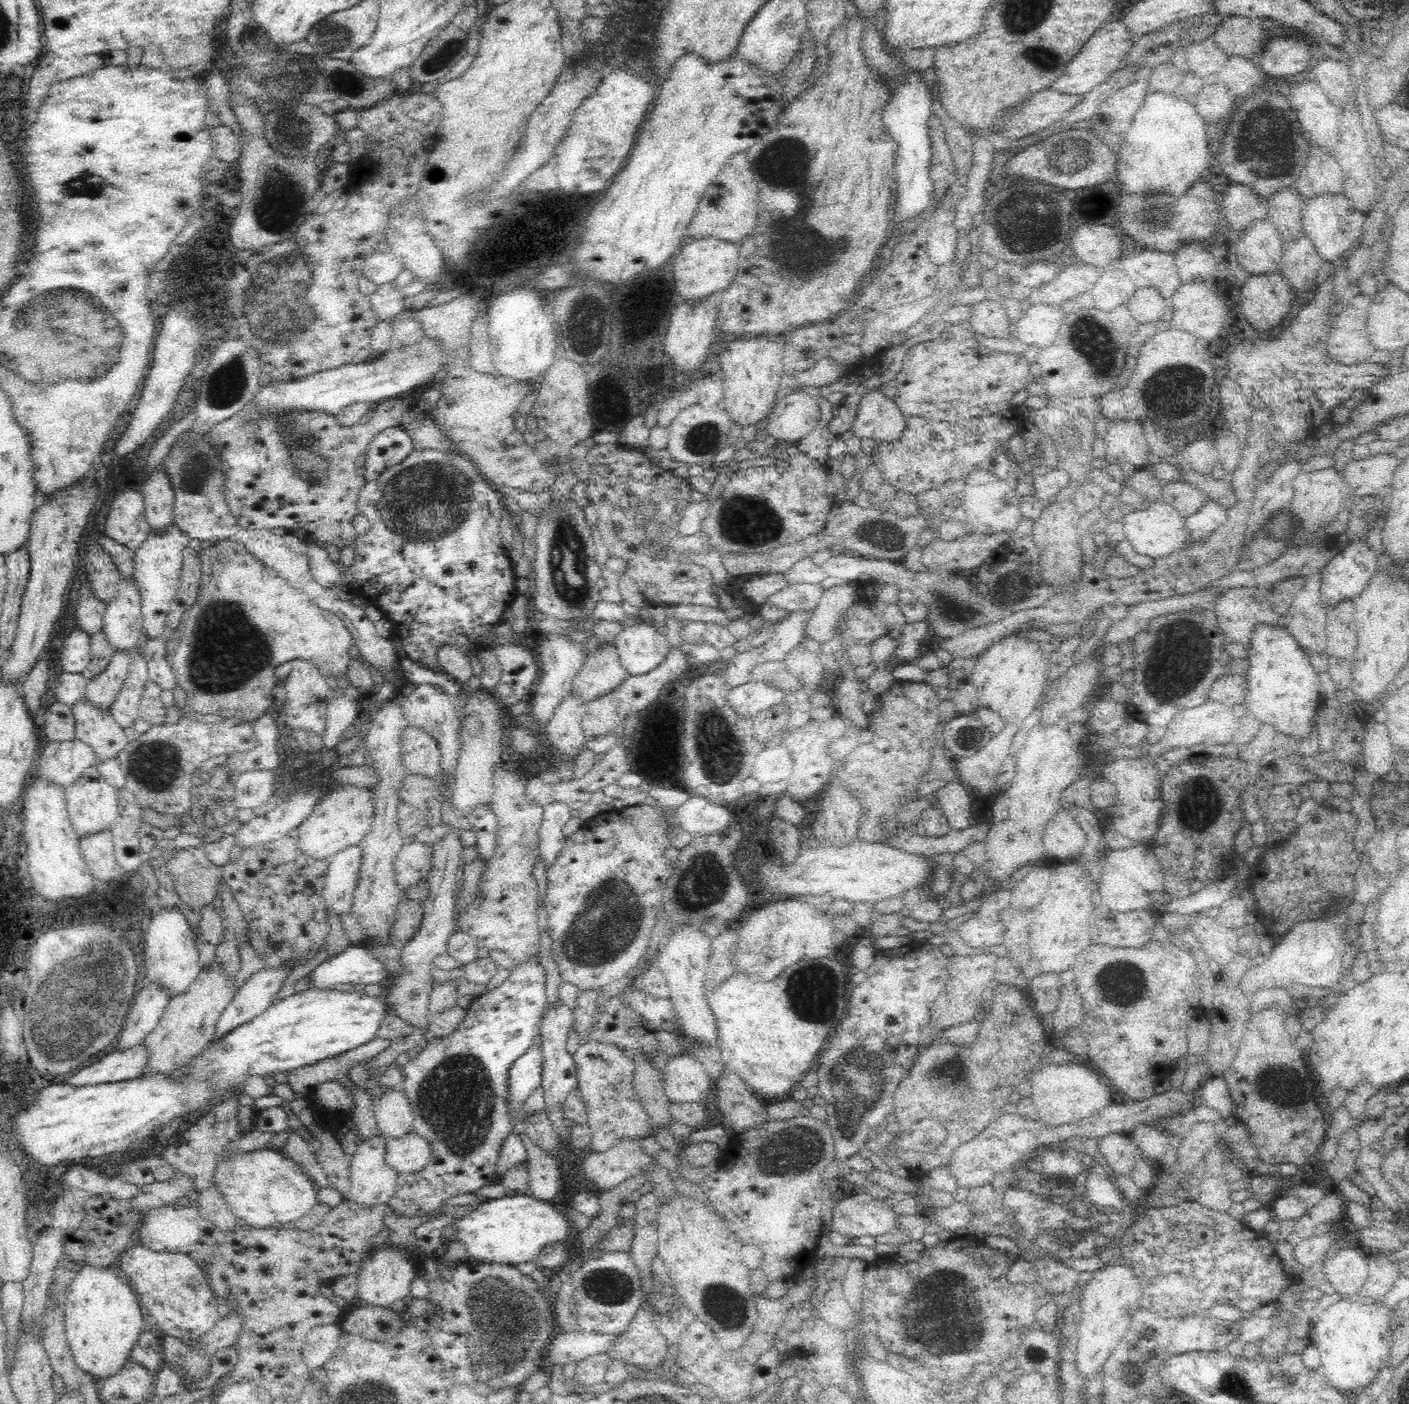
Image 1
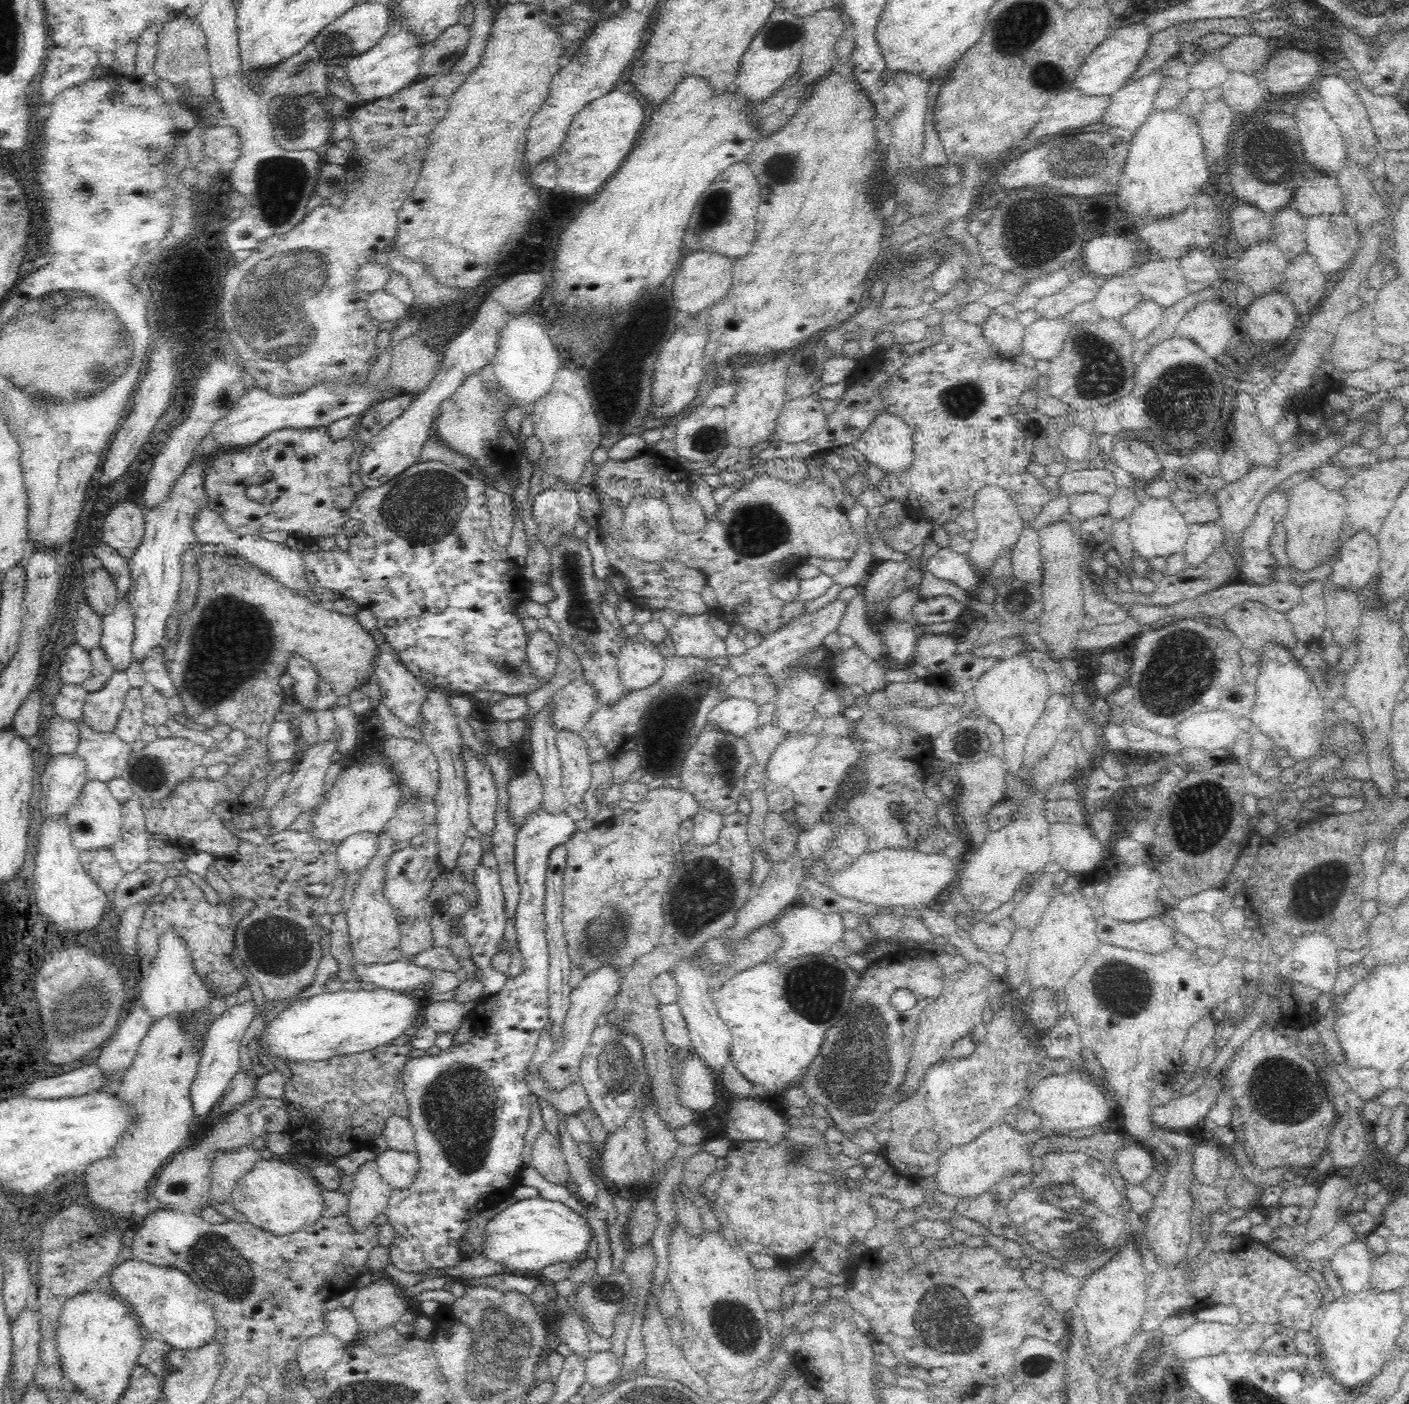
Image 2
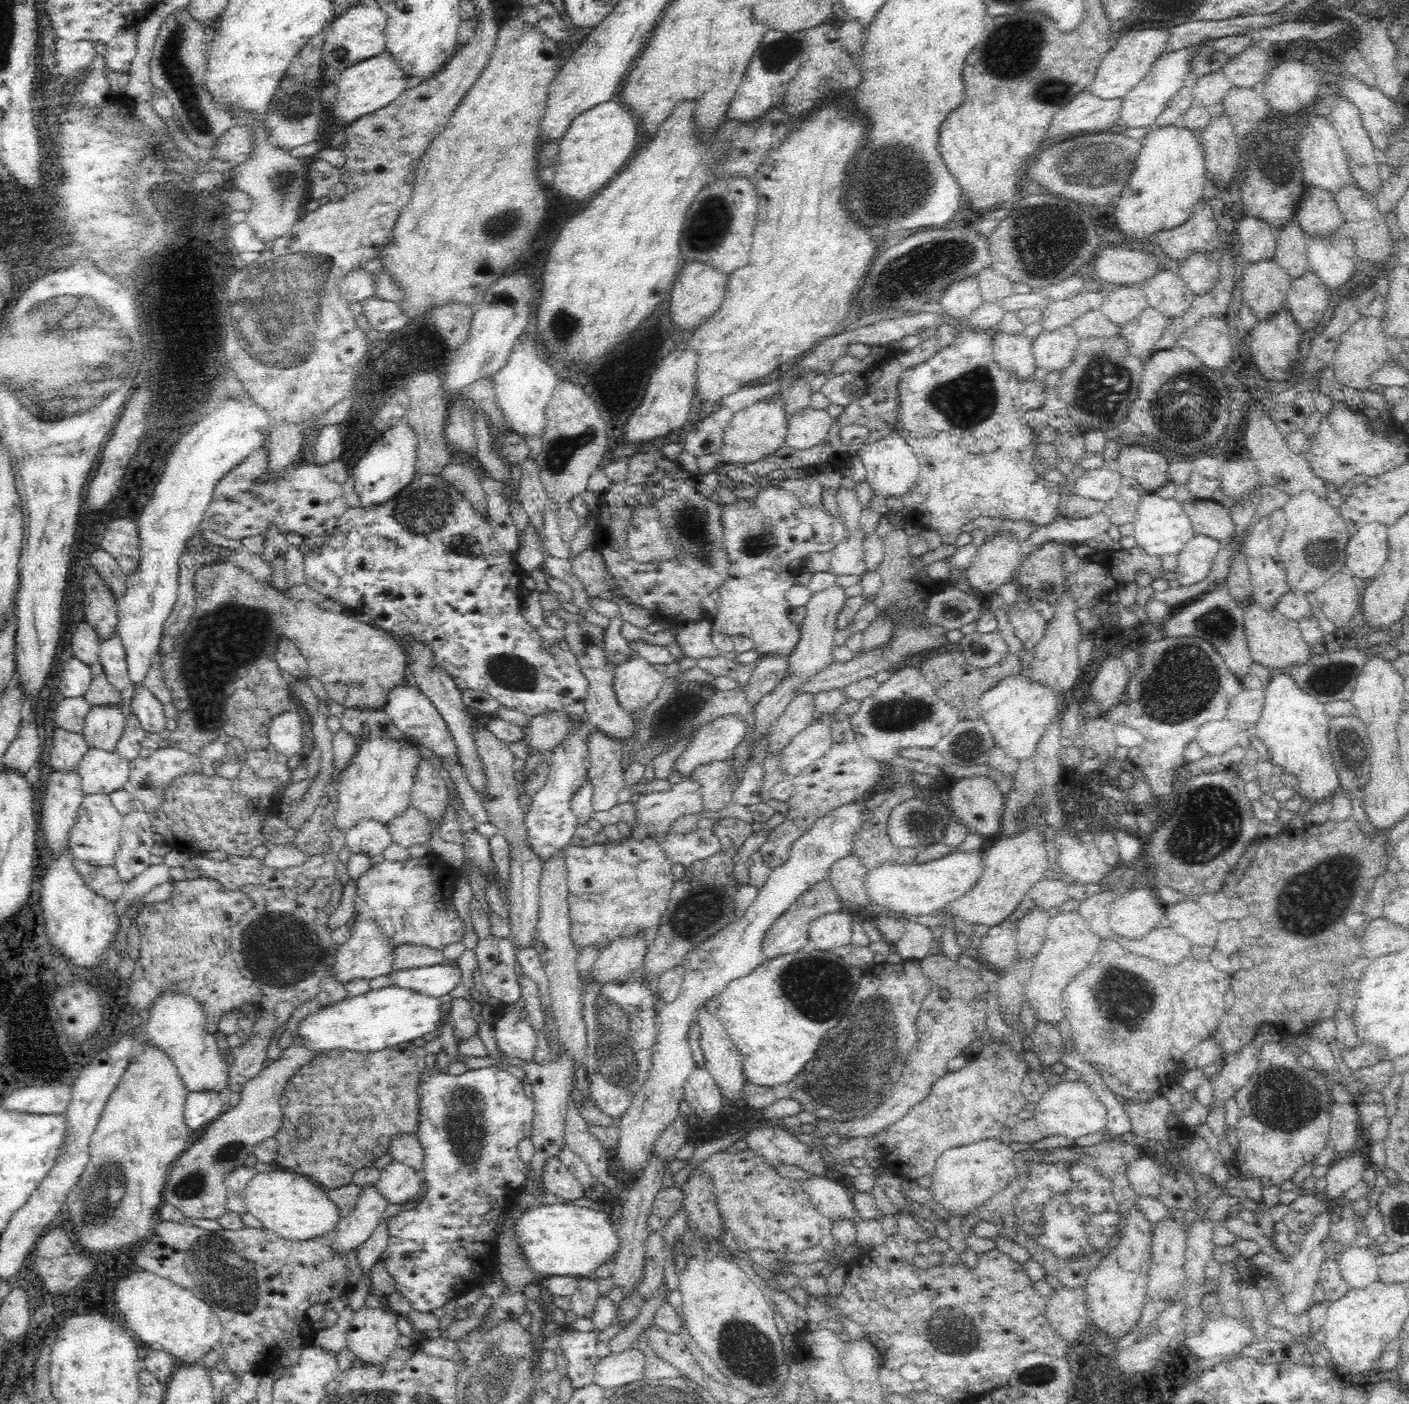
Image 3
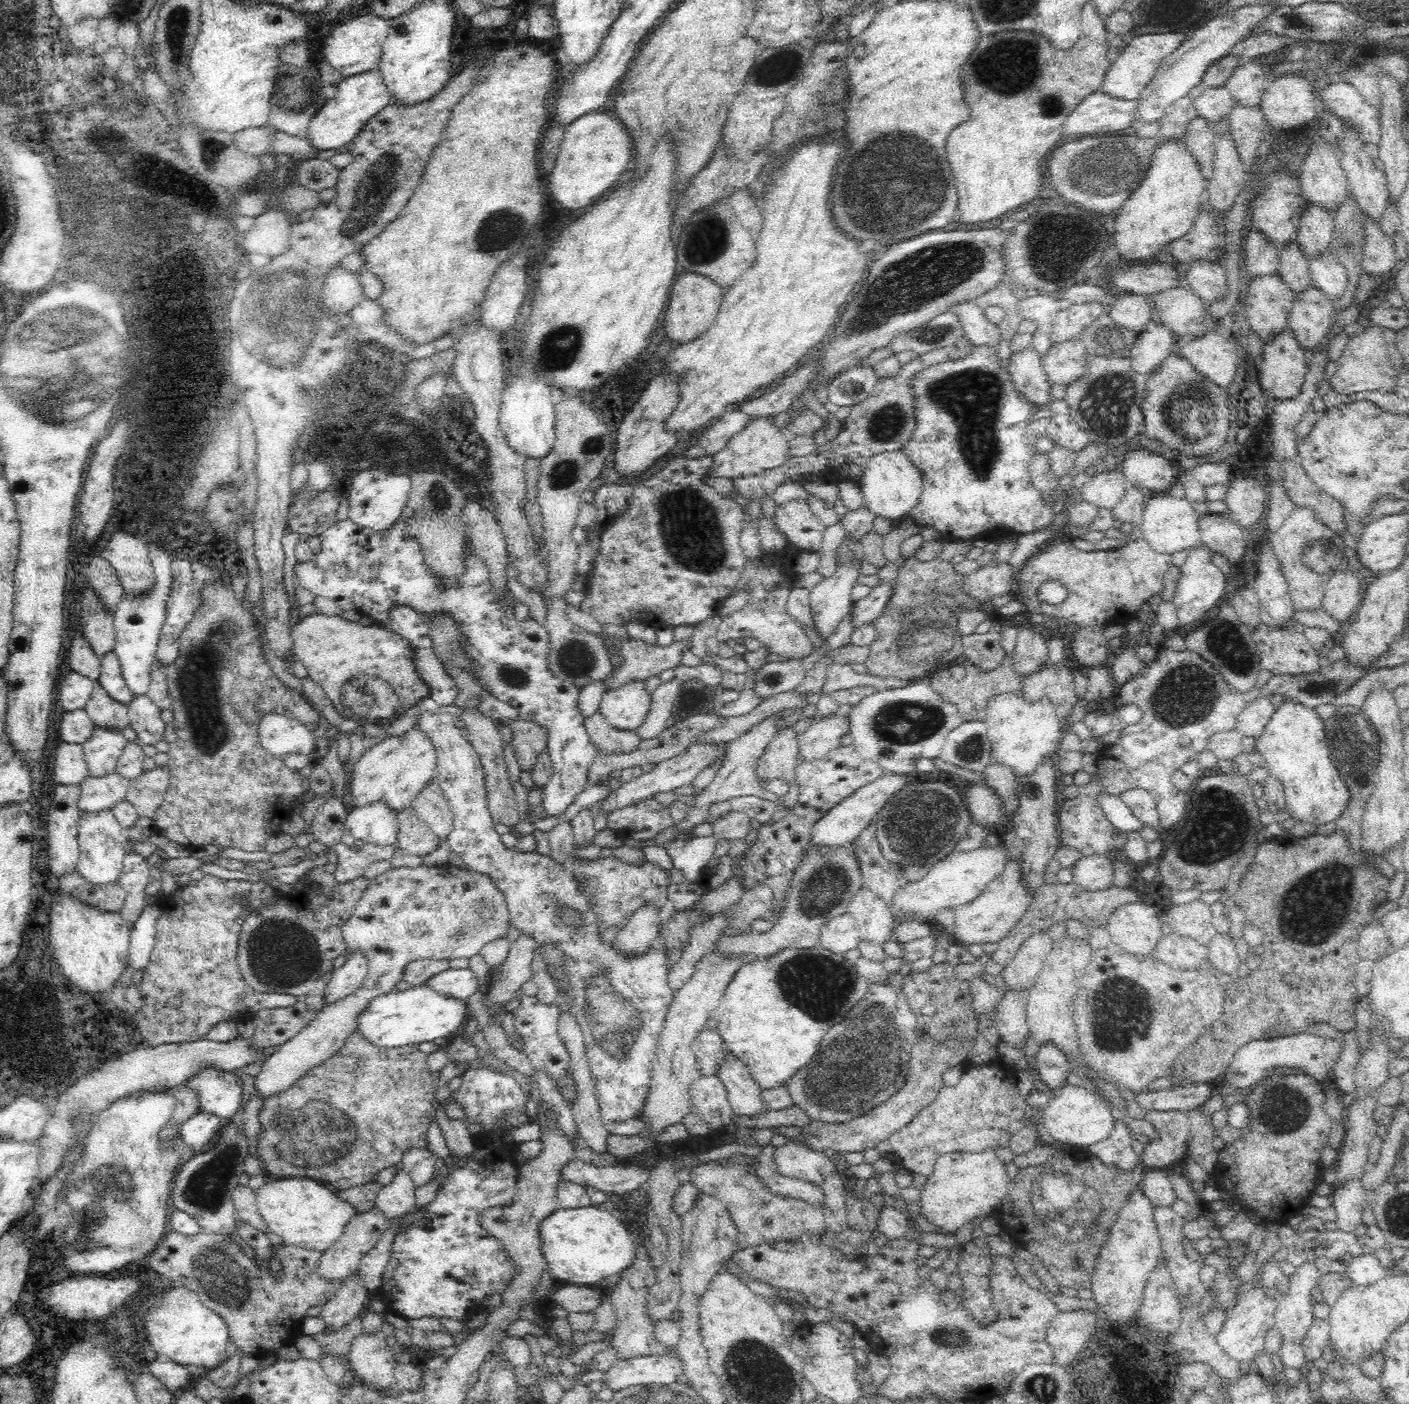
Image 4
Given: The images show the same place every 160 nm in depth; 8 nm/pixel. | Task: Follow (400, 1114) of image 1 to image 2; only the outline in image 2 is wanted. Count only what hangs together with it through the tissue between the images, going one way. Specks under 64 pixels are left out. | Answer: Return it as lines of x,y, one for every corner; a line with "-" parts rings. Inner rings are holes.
391,1114
386,1119
382,1136
389,1148
399,1152
417,1152
415,1133
409,1117

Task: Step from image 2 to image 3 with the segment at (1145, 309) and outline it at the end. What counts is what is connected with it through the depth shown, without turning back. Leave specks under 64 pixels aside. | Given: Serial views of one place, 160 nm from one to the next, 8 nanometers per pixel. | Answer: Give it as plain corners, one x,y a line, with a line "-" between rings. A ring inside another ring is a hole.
1146,308
1136,320
1120,327
1120,335
1128,340
1128,348
1136,358
1148,358
1154,353
1152,346
1160,338
1162,326
1166,326
1166,318
1154,308

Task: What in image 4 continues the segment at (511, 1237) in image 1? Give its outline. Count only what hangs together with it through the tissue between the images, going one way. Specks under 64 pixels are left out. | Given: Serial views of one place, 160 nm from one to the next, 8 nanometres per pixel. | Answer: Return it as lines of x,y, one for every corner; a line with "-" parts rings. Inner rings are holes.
588,1206
586,1208
559,1208
548,1218
544,1218
539,1224
541,1255
546,1266
550,1267
550,1273
555,1280
566,1281
570,1285
582,1285
586,1287
598,1287
600,1281
609,1276
620,1274
627,1266
632,1264
635,1257
635,1246
630,1234
629,1226
615,1213
606,1212

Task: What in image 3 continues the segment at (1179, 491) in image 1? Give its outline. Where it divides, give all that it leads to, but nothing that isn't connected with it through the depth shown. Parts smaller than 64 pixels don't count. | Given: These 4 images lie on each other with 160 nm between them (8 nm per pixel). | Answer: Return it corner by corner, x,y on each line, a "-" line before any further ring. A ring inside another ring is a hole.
1195,498
1181,503
1184,512
1191,518
1196,533
1210,535
1227,546
1233,539
1234,523
1230,509
1225,503

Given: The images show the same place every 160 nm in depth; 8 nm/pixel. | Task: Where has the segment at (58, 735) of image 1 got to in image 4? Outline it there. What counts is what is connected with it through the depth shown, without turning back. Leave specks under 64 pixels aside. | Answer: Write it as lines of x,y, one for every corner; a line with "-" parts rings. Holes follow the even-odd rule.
61,741
54,754
54,780
57,784
78,785
88,775
88,763
84,758
83,744

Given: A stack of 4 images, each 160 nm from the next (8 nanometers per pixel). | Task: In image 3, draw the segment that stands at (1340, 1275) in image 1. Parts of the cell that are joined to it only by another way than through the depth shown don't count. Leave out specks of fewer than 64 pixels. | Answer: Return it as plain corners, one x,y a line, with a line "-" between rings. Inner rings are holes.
1353,1244
1337,1258
1340,1275
1352,1289
1370,1286
1378,1280
1377,1257
1369,1247

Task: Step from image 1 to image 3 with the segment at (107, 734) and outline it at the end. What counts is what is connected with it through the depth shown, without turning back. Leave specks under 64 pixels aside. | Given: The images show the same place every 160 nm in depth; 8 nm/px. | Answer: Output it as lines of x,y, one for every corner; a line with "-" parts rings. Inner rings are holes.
90,747
78,763
84,795
108,793
122,789
129,777
130,761
118,755
118,751
104,751

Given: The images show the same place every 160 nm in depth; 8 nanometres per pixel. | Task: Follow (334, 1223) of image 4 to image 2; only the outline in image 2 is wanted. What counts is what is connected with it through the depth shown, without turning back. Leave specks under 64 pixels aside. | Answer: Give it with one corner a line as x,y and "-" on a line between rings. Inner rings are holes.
284,1157
256,1162
254,1168
242,1176
231,1195
236,1213
242,1213
251,1223
278,1236
299,1231
322,1218
324,1210
323,1189
303,1168

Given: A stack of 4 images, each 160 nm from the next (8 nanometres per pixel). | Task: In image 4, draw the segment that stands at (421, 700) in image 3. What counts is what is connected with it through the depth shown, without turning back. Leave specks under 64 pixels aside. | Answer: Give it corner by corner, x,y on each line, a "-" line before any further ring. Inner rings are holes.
424,710
418,714
415,728
426,733
437,754
437,781
448,799
455,815
453,829
447,836
450,850
462,857
472,872
489,876
496,888
504,893
510,921
518,930
540,945
558,947
565,957
560,973
568,977
568,988
559,988
558,998
570,1005
570,1013
580,1025
585,1040
585,1051
590,1059
590,1070
594,1079
596,1098
606,1124
614,1121
635,1119
639,1116
651,1085
651,1072
658,1048
665,1016
675,997
669,987
667,960
670,954
665,950
650,948
644,954
624,956
613,947
613,942
601,941
599,933
604,930
599,916
592,912
591,902
585,895
581,882
575,878
569,864
558,864
550,855
536,851
524,852
520,849
506,848
501,834
494,829
495,823
486,805
484,771
480,757
467,740
466,733
452,723
444,724
438,713

